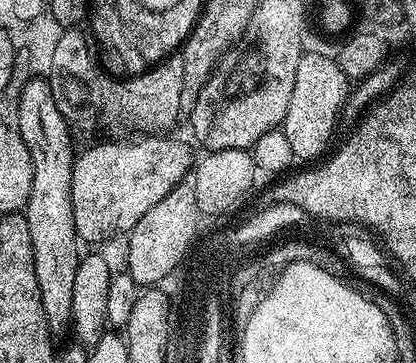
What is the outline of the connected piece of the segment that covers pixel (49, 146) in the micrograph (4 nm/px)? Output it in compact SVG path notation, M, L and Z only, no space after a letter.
M32 77L19 94L17 124L24 145L32 157L32 193L26 202L25 217L28 221L28 234L32 236L32 261L36 265L36 285L40 285L40 305L44 305L44 317L51 332L58 333L61 327L69 328L72 317L72 288L76 282L76 269L80 258L80 240L76 225L72 221L72 169L76 158L74 143L70 140L71 124L56 109L52 89L45 78Z

